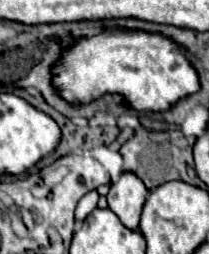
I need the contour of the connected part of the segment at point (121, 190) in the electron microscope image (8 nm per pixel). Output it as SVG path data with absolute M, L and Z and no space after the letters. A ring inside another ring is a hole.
M123 172L121 178L115 184L111 184L107 202L109 202L109 208L119 216L119 220L127 228L135 230L139 226L139 216L147 194L149 190L137 174Z

